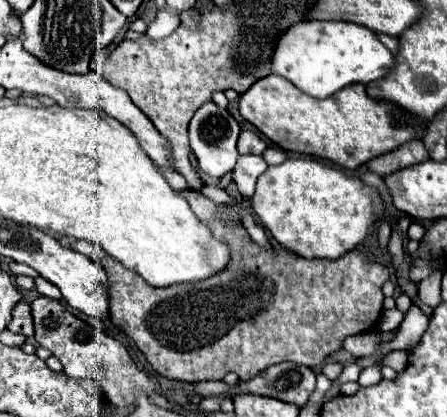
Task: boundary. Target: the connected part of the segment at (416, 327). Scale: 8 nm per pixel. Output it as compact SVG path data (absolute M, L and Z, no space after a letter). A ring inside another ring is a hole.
M411 305L397 335L395 335L395 339L382 343L381 351L387 354L393 350L407 351L407 349L411 349L413 345L417 345L421 341L427 325L429 325L427 315L417 305Z

